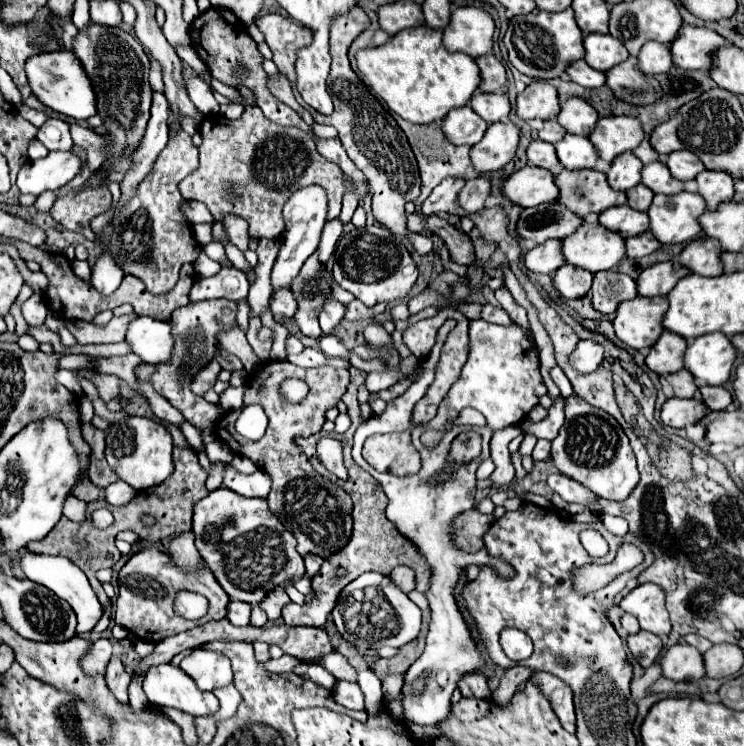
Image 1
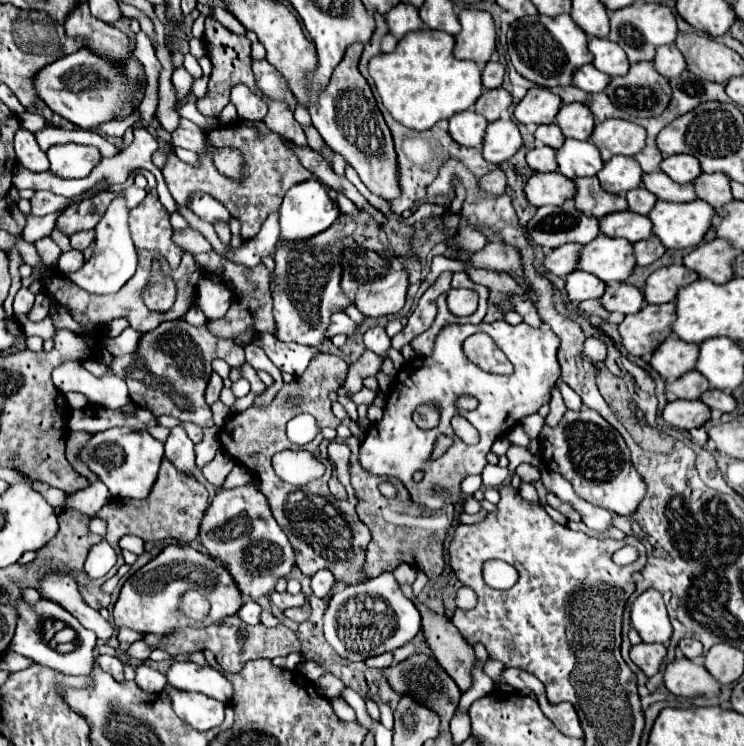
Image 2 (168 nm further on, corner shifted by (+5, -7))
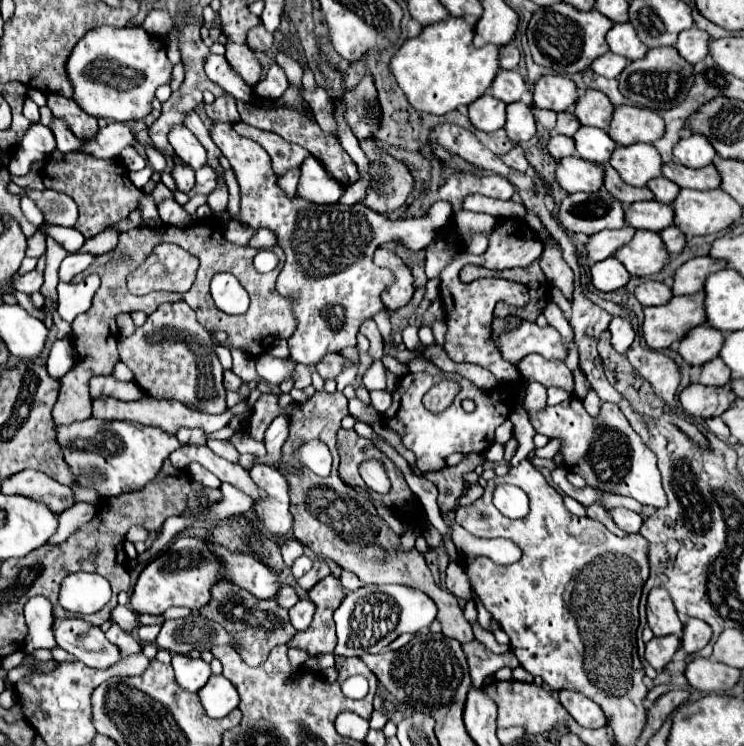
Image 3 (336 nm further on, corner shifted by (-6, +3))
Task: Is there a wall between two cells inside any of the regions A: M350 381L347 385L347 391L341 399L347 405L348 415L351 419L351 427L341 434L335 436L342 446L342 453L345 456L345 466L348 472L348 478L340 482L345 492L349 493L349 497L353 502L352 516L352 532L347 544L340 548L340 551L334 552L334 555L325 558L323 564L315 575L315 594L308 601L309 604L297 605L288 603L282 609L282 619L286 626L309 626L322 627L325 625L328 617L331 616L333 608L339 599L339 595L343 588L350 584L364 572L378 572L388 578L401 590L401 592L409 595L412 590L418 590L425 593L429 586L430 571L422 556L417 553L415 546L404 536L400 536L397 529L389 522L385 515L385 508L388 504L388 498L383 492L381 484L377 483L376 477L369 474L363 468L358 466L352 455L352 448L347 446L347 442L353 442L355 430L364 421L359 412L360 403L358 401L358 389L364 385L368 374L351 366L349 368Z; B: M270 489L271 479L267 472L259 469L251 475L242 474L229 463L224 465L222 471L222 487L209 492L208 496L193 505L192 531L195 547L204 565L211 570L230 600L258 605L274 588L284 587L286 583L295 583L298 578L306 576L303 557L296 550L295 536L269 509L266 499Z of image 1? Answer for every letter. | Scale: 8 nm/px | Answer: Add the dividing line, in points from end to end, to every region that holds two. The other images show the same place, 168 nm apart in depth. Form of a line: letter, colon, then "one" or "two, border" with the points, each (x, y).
A: two, border (387, 575), (397, 565), (407, 566), (414, 573), (415, 588)
B: two, border (222, 487), (229, 487), (240, 495), (258, 496), (265, 499)

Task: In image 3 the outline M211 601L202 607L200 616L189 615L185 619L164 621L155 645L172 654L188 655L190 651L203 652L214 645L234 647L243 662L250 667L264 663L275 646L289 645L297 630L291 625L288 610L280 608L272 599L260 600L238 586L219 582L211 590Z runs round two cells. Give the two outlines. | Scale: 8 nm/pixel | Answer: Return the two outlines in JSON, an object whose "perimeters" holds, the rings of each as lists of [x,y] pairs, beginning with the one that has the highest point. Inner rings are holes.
{"perimeters":[[[[219,582],[211,590],[211,601],[202,607],[200,616],[213,620],[227,631],[234,642],[234,649],[250,667],[264,663],[275,646],[289,645],[297,630],[291,625],[288,610],[280,608],[272,599],[260,600],[238,586]]],[[[193,613],[185,619],[164,621],[160,630],[155,645],[172,654],[188,655],[194,649],[203,652],[221,644],[234,646],[232,637],[219,623]]]]}

